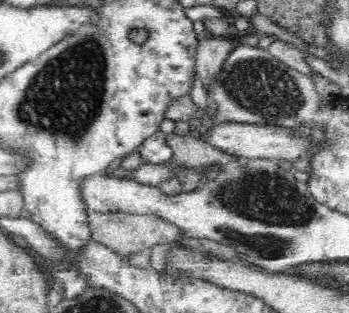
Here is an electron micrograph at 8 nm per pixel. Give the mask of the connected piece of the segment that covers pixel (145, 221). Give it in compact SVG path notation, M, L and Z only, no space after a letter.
M88 210L91 240L112 249L119 255L128 257L131 254L151 248L156 244L174 242L180 238L180 229L156 215L130 215L124 213L98 214Z

